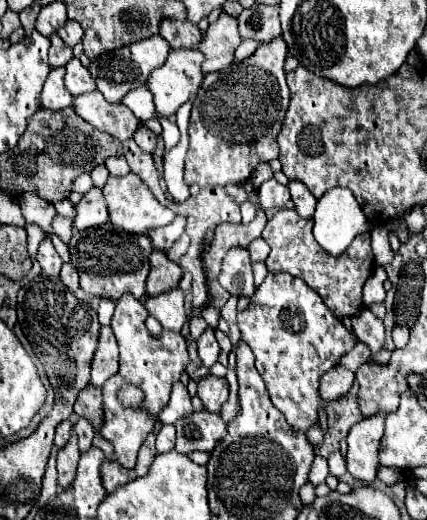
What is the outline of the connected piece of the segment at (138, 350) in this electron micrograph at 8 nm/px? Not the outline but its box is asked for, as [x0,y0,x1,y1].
[101,296,189,468]

